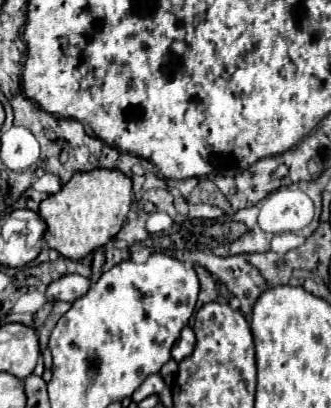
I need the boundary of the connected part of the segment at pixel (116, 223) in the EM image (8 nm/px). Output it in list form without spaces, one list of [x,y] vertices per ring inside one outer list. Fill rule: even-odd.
[[[93,169],[75,173],[59,193],[49,195],[39,205],[39,215],[47,223],[43,239],[63,257],[79,261],[97,247],[109,243],[123,227],[133,201],[131,179],[117,169]]]

